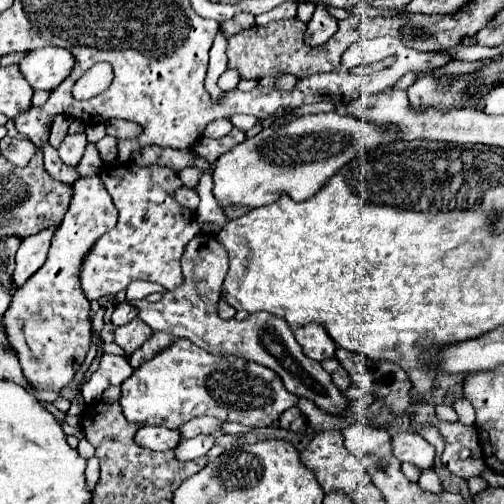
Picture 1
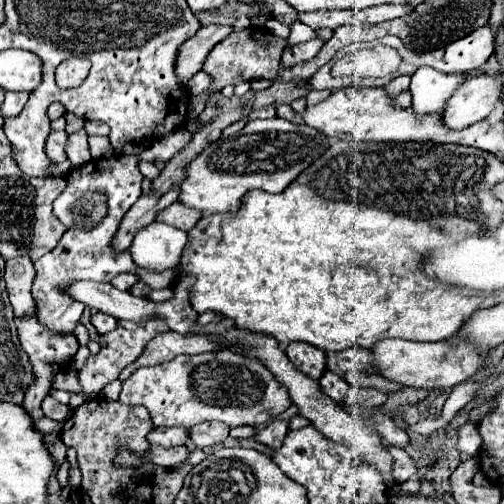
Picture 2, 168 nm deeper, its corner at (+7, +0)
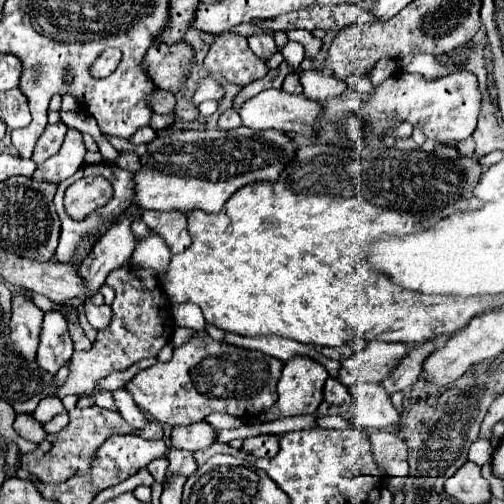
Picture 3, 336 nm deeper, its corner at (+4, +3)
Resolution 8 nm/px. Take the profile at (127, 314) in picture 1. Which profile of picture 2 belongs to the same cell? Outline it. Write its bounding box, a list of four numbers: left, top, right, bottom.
[91,312,117,334]

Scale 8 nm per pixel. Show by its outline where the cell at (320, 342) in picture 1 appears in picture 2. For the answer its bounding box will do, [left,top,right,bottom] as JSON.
[287,342,325,380]

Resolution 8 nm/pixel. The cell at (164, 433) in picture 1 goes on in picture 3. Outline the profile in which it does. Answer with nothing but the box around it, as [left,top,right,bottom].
[170,421,214,451]

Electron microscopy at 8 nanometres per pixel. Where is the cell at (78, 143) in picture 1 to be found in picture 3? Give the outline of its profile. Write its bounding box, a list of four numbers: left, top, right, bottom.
[32,123,66,163]

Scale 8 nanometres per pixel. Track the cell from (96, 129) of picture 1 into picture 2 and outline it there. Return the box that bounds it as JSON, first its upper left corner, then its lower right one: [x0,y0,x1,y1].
[65,128,91,166]

